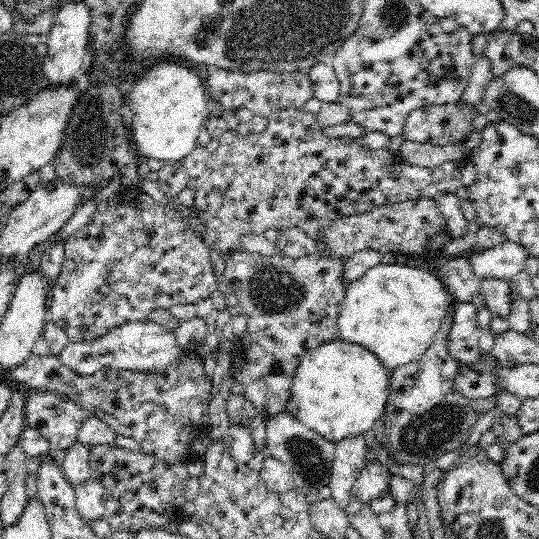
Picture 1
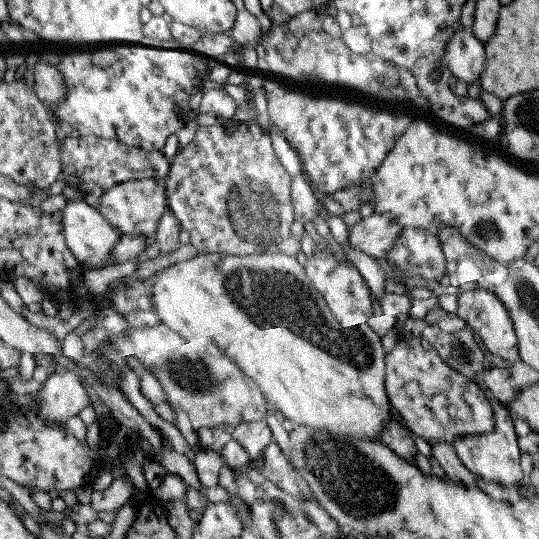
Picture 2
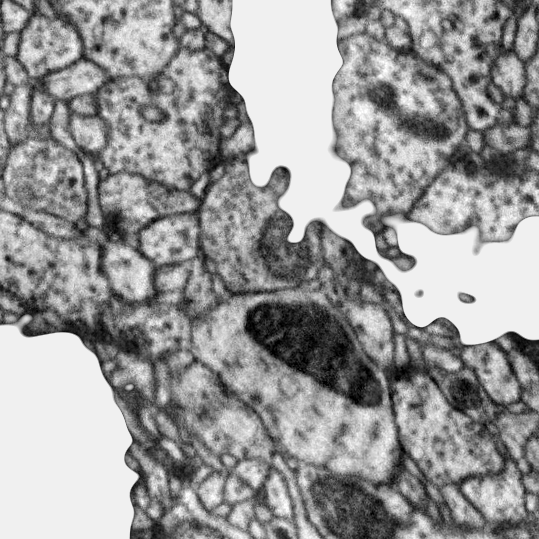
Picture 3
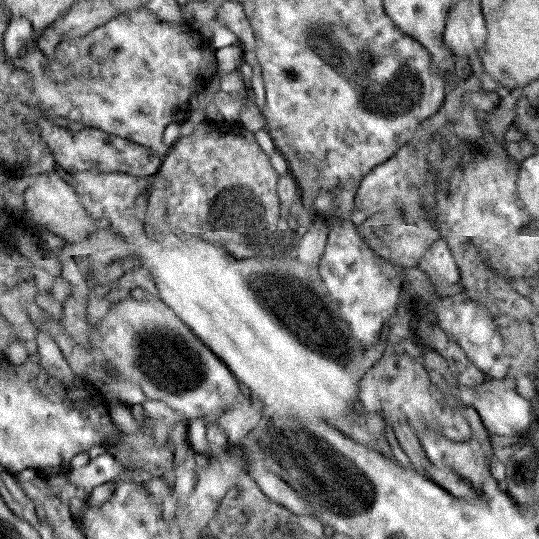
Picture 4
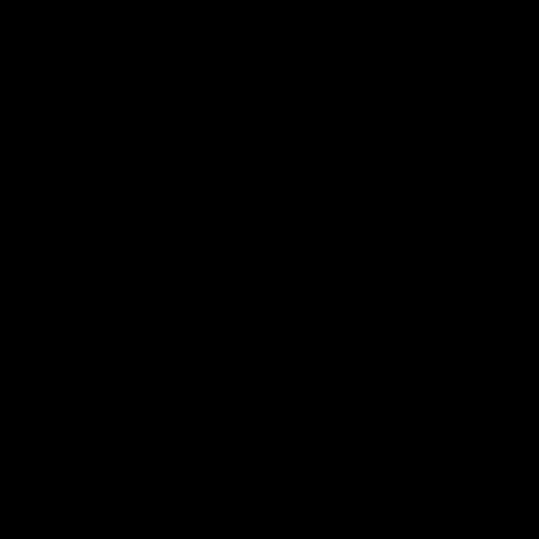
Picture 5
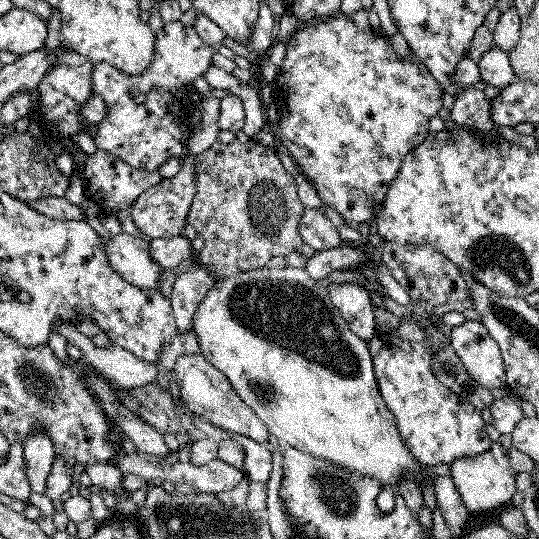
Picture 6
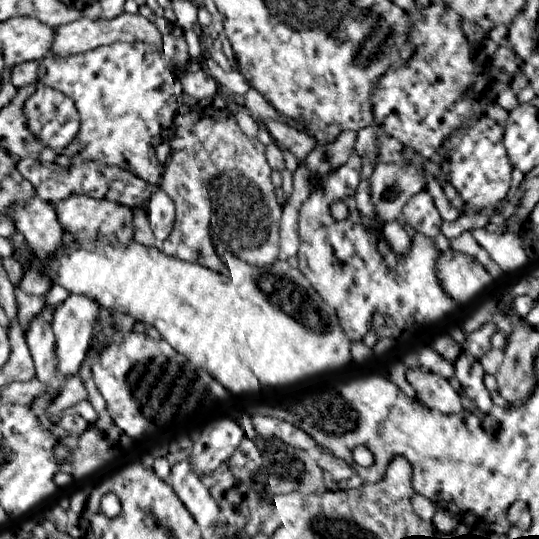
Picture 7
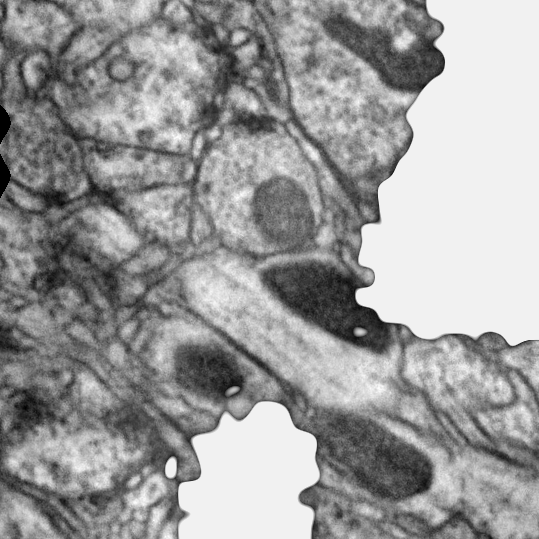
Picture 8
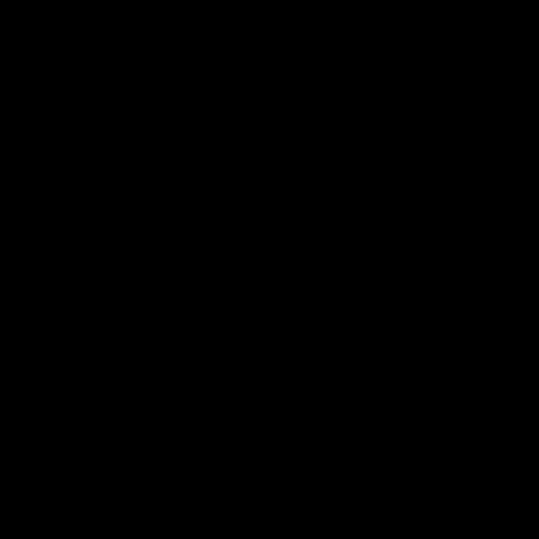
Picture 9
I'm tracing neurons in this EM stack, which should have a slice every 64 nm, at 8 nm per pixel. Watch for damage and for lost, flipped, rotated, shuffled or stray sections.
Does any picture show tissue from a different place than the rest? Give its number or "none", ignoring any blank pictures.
1

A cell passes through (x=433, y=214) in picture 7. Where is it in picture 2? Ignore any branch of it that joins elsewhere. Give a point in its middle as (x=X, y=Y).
(x=415, y=250)

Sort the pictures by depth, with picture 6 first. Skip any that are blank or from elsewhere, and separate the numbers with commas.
6, 3, 2, 8, 4, 7

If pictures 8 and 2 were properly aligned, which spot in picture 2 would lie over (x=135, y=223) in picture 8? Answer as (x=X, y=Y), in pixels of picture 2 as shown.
(x=103, y=217)

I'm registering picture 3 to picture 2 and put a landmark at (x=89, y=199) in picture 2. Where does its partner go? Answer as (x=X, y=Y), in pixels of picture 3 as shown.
(x=119, y=233)

